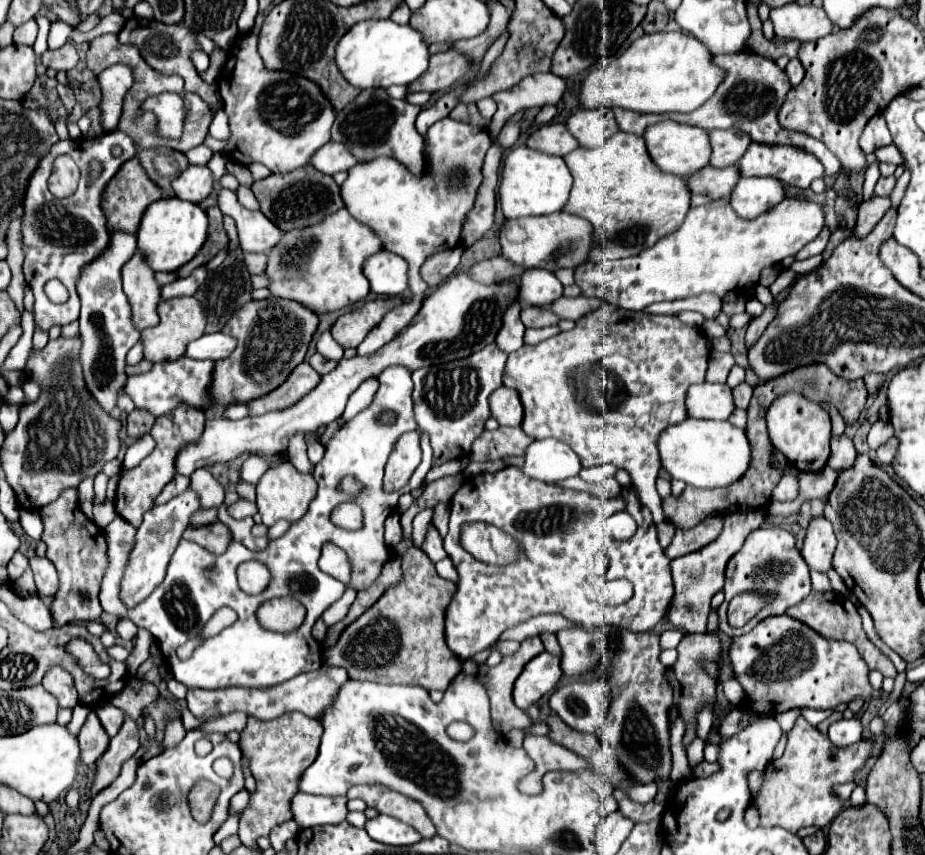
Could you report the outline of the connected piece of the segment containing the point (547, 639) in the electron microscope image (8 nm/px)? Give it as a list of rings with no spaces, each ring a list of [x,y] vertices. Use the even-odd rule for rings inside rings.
[[[541,633],[541,641],[545,645],[545,649],[553,655],[561,655],[561,649],[559,649],[559,643],[557,643],[557,637],[555,633]]]

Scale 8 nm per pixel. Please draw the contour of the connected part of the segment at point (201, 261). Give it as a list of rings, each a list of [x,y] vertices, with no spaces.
[[[215,205],[215,207],[209,207],[207,209],[207,217],[209,217],[209,235],[207,235],[207,241],[203,243],[201,251],[195,255],[195,259],[191,259],[189,263],[185,263],[185,267],[177,269],[177,277],[185,277],[189,275],[195,267],[199,265],[205,265],[211,257],[215,257],[215,253],[223,247],[227,247],[229,239],[227,239],[227,233],[223,229],[223,213],[221,209]]]

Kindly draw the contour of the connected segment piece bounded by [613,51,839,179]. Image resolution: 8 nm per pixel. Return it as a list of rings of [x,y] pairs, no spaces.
[[[741,51],[737,55],[713,55],[713,63],[725,71],[725,79],[721,81],[717,91],[709,97],[709,101],[703,103],[699,109],[695,109],[691,113],[665,113],[665,115],[639,115],[635,111],[627,111],[627,109],[613,109],[617,115],[619,129],[625,133],[643,135],[647,125],[653,125],[653,123],[659,123],[665,119],[695,125],[695,127],[701,127],[707,131],[735,127],[735,129],[741,129],[743,133],[747,133],[755,143],[789,145],[789,147],[799,147],[799,149],[813,153],[825,167],[825,175],[823,175],[825,179],[831,179],[833,175],[839,173],[839,159],[831,151],[827,151],[825,145],[817,143],[817,139],[813,139],[809,135],[801,135],[797,131],[785,131],[777,123],[777,107],[781,107],[785,95],[791,89],[791,83],[789,83],[789,77],[785,75],[785,71],[781,71],[775,65],[775,61],[765,59],[753,51]]]

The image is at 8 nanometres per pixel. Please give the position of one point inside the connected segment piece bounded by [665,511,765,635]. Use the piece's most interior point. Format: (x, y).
(697, 577)

